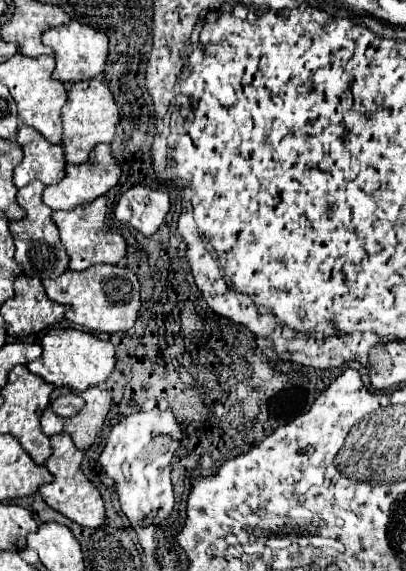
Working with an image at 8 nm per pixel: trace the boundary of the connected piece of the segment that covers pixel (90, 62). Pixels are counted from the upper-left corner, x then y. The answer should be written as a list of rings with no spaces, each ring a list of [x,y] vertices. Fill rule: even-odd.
[[[69,21],[57,29],[47,29],[41,37],[41,41],[45,45],[49,45],[55,51],[55,71],[53,77],[63,81],[63,83],[73,83],[73,81],[85,81],[85,79],[93,79],[97,77],[103,67],[105,67],[105,59],[107,59],[107,35],[93,29],[91,25],[79,23],[79,21]]]

